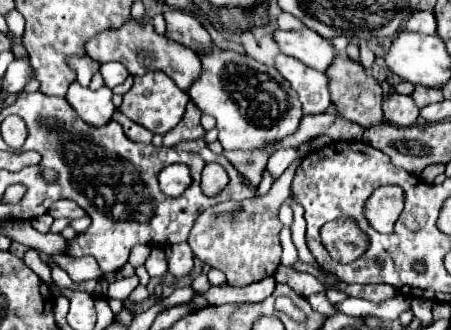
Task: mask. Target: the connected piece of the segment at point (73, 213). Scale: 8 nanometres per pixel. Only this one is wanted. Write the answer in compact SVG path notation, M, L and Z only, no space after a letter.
M56 201L56 203L50 207L48 213L50 213L54 219L58 219L58 217L80 219L80 217L86 215L86 211L84 211L78 203L74 203L74 201Z

